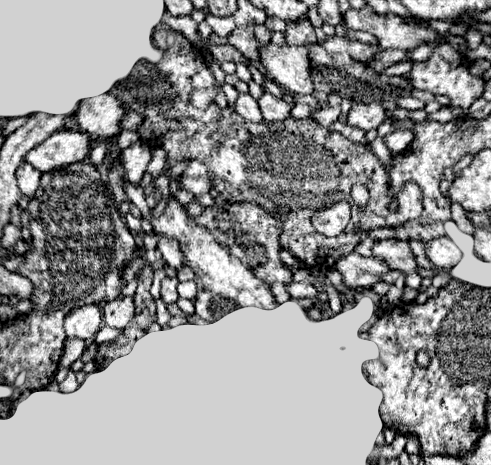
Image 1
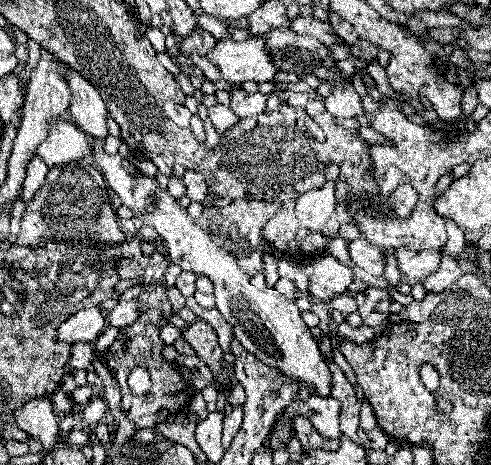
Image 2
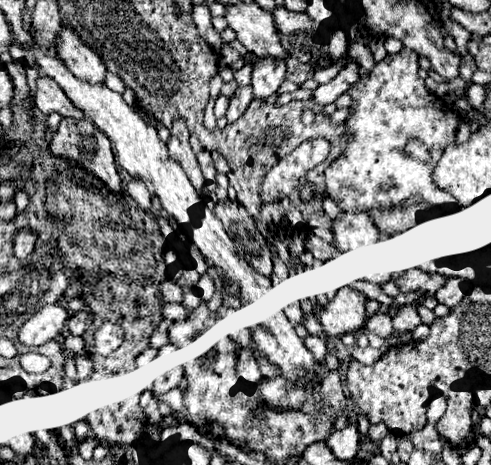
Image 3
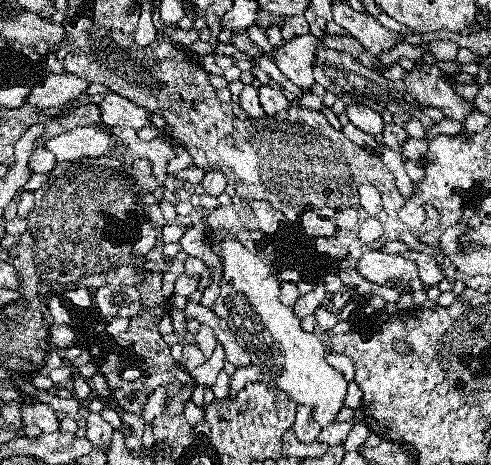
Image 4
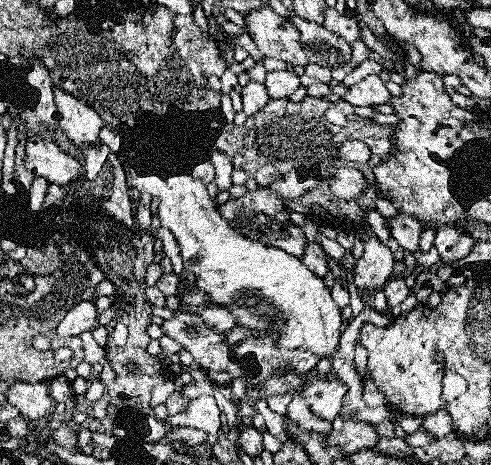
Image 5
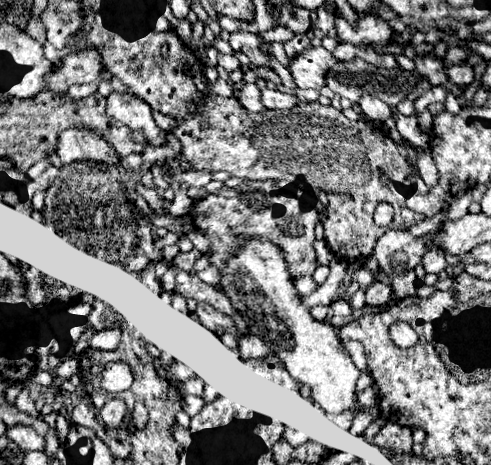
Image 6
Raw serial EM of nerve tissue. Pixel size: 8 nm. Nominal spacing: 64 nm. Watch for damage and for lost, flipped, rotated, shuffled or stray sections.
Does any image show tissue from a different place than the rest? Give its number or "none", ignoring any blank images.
none

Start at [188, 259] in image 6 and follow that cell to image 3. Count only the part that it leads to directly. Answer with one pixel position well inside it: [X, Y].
[190, 278]

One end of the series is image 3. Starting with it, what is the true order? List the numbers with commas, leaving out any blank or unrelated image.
3, 5, 2, 1, 4, 6

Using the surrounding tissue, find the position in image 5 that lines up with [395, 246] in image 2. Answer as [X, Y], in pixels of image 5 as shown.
[441, 226]

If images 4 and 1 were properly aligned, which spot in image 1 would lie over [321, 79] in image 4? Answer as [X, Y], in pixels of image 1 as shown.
[327, 88]

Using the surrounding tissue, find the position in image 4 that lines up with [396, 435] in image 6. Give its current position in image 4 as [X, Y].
[390, 451]

